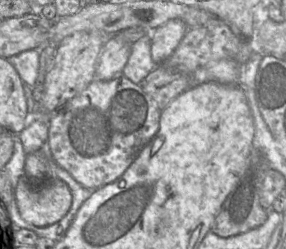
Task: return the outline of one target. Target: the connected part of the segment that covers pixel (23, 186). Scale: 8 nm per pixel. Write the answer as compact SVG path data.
M23 175L16 187L16 202L24 221L36 227L46 227L67 214L72 194L68 185L59 178L37 182Z

